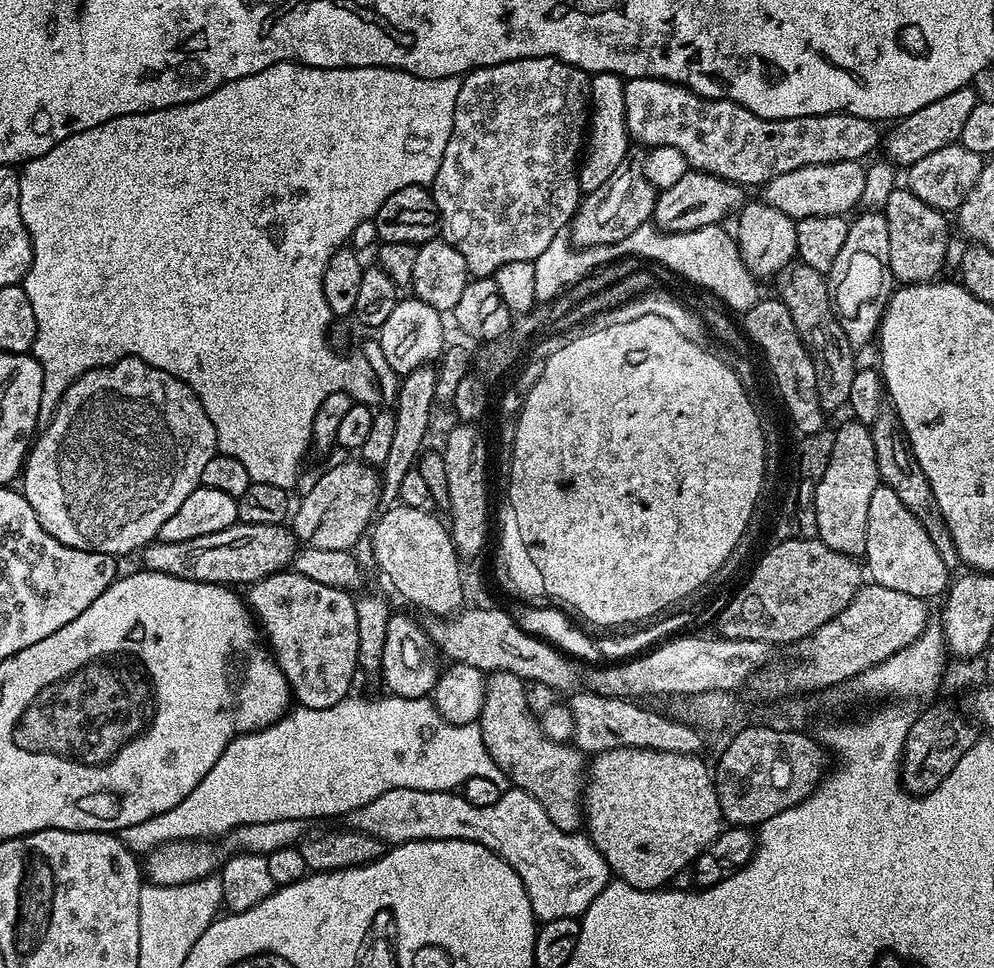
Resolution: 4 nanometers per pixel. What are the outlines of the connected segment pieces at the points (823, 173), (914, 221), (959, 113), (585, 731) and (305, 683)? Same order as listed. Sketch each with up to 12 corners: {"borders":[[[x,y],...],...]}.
{"borders":[[[861,161],[792,170],[762,200],[795,221],[861,203]],[[897,186],[882,207],[893,281],[926,284],[949,259],[949,217]],[[959,88],[903,117],[883,141],[907,166],[957,143],[978,103]],[[571,693],[575,747],[703,753],[701,729],[619,696]],[[285,570],[246,603],[299,707],[349,699],[353,593]]]}

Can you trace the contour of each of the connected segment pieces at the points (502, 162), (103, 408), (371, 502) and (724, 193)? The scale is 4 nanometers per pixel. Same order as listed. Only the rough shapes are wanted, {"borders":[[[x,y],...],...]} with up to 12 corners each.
{"borders":[[[589,73],[461,79],[430,191],[473,277],[571,225]],[[137,356],[73,380],[22,491],[122,558],[218,452],[191,386]],[[353,458],[313,482],[290,527],[352,550],[381,504],[381,473]],[[689,170],[663,189],[661,232],[723,225],[746,203],[741,185]]]}

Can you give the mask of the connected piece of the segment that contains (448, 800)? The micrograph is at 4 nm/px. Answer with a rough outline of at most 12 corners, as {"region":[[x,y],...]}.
{"region":[[395,788],[347,827],[395,846],[478,842],[541,921],[579,918],[610,882],[587,835],[521,788],[494,806]]}

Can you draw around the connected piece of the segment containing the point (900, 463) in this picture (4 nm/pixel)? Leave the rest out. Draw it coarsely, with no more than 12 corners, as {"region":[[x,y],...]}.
{"region":[[903,428],[871,430],[881,485],[922,522],[950,570],[960,555]]}

